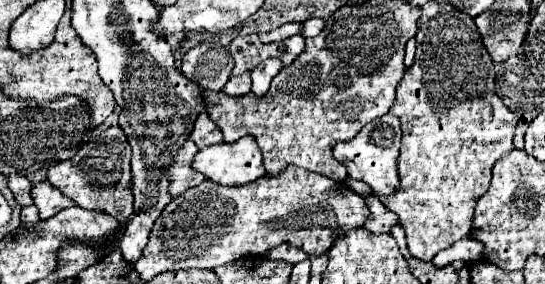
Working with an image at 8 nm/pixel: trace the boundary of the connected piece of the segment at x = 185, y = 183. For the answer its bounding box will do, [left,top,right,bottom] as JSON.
[168,140,204,198]

